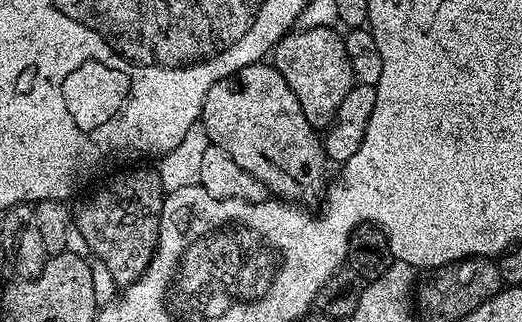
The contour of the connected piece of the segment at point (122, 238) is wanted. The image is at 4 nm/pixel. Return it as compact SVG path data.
M154 166L119 171L73 211L73 227L119 285L134 283L155 255L165 192Z

